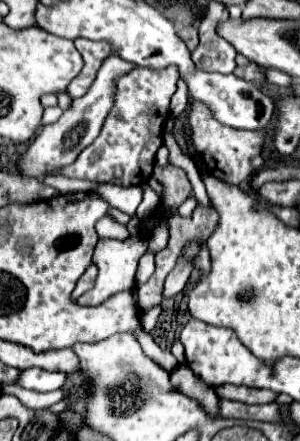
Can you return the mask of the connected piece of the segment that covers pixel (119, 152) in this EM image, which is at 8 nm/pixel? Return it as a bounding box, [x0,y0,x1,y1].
[60,67,176,187]

